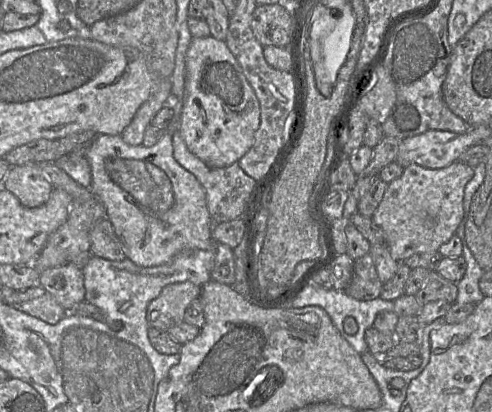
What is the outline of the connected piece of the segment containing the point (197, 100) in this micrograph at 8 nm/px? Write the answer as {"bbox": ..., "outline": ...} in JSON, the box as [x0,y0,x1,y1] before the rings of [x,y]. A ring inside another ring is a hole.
{"bbox":[179,36,260,168],"outline":[[[212,36],[192,38],[185,58],[185,102],[179,131],[189,151],[212,168],[238,162],[253,146],[260,126],[260,103],[227,43]]]}

